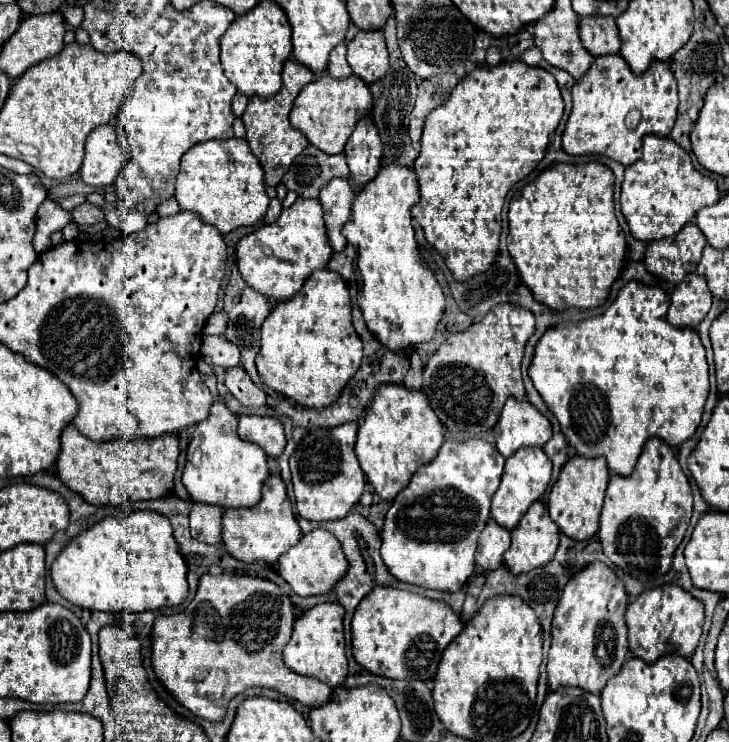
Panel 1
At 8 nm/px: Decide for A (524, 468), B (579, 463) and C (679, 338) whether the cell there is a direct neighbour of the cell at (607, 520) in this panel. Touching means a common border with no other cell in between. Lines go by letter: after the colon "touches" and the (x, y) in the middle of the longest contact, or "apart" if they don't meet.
A: apart
B: touches (602, 504)
C: touches (641, 452)

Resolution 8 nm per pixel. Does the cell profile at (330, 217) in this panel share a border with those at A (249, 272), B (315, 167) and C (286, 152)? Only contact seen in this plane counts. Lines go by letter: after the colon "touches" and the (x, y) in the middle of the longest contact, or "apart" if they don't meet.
A: touches (325, 226)
B: touches (329, 182)
C: apart

